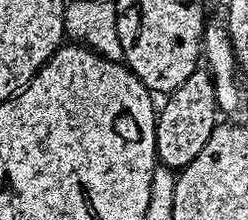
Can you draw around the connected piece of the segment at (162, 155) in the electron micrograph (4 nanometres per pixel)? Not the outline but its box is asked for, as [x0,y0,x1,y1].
[154,69,220,169]

